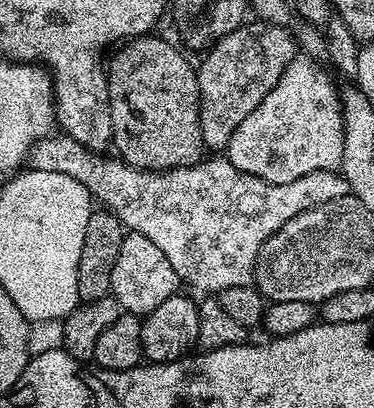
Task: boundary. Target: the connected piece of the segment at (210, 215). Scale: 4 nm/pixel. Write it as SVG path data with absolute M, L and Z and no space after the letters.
M57 133L48 139L40 139L29 150L27 163L32 170L67 173L67 177L79 181L94 200L103 202L100 204L116 215L126 232L142 235L147 237L147 241L152 241L163 252L163 257L171 261L171 269L175 269L182 284L190 283L195 290L205 291L201 293L219 293L223 289L250 286L254 282L253 270L261 246L278 229L287 225L291 217L299 217L299 213L307 209L327 205L350 194L344 175L337 171L316 171L307 177L299 177L299 181L279 185L235 169L228 157L209 157L213 159L206 158L191 167L176 167L170 171L140 171L121 162L120 158L105 157L96 151L88 151L71 136Z

